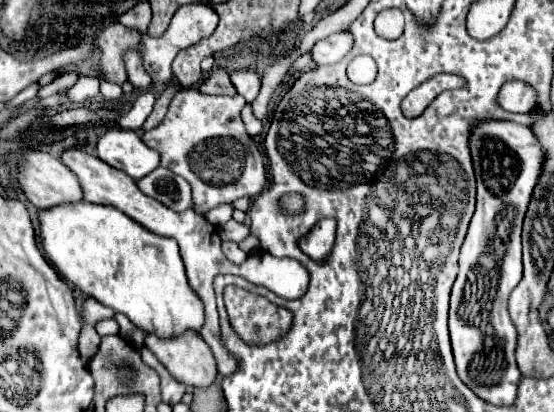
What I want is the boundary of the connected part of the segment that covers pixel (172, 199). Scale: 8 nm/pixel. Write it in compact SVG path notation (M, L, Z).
M157 167L149 175L145 175L145 179L139 179L137 185L145 195L161 201L165 207L173 211L193 209L189 183L183 177L169 171L167 167Z

